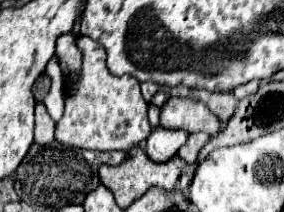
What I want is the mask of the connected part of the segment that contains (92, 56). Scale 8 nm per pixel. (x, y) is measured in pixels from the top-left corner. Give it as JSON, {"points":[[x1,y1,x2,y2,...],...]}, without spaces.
{"points":[[79,36,77,46,83,50,81,80,71,92,65,92,65,114,57,124,55,140,87,150,121,150,143,146,151,134,151,124,147,117,148,103,143,100,139,81,133,76,113,76,105,66,105,48,87,38]]}

